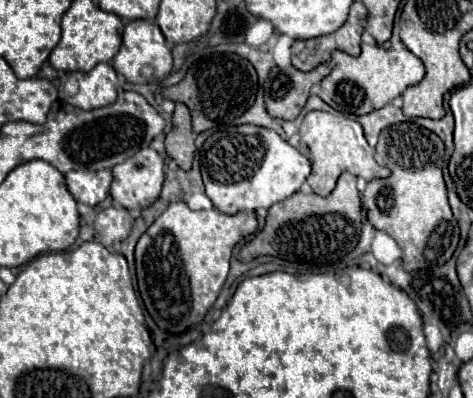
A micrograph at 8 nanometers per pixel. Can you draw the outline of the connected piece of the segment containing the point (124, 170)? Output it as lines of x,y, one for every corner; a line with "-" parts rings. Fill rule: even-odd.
143,148
113,166
111,196
127,210
147,208
159,198
163,180
163,158
153,148

